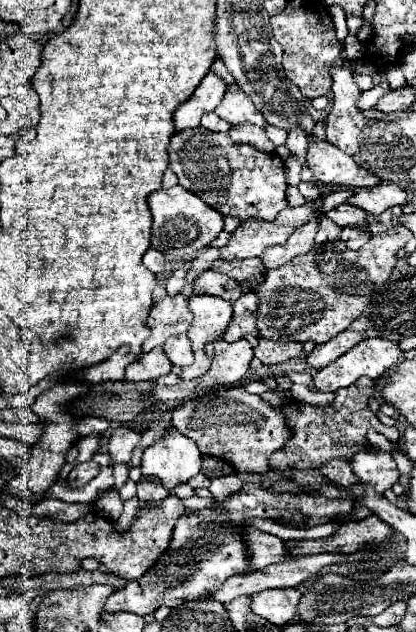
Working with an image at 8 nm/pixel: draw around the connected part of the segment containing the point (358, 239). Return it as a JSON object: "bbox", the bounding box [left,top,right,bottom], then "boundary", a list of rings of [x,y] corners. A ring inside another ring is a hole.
{"bbox":[341,227,371,249],"boundary":[[[357,227],[343,229],[343,233],[341,233],[341,241],[345,245],[349,245],[349,249],[359,249],[361,245],[365,245],[365,241],[369,241],[369,237],[371,237],[371,233],[357,229]]]}

